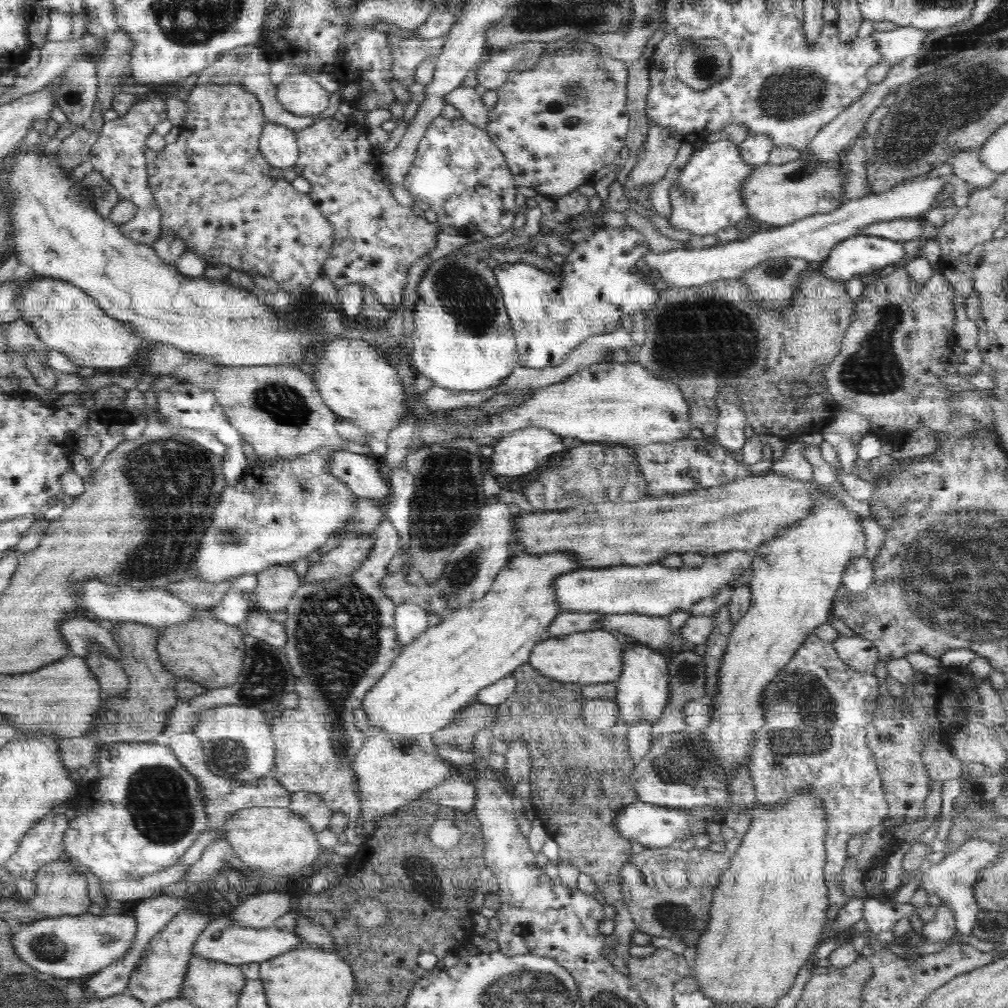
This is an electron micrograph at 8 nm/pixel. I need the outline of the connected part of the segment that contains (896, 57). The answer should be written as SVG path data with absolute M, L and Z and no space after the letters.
M902 26L891 31L873 31L871 37L875 40L881 58L886 63L895 65L921 49L928 31L913 26Z

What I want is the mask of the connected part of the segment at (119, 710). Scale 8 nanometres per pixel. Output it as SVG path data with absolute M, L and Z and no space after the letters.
M118 622L112 631L121 649L119 662L129 680L128 690L102 700L98 713L96 738L99 744L120 744L123 741L154 744L158 734L167 728L168 716L176 706L175 686L178 678L163 670L157 652L158 629L138 623Z

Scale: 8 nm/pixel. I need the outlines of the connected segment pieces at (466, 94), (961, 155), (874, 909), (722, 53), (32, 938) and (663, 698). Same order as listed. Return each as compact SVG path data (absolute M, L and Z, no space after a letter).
M460 85L452 92L448 92L444 99L447 104L460 110L464 120L473 126L487 130L491 110L484 106L481 96L476 93L474 88Z
M960 151L956 156L948 158L949 168L954 176L959 177L975 189L985 189L994 184L998 174L980 163L980 157L975 152Z
M868 896L864 901L863 919L869 926L869 932L877 935L880 932L892 932L898 920L909 917L915 910L910 903L897 903L894 899L884 902Z
M715 38L684 40L676 64L678 80L700 91L731 75L731 54Z
M86 912L78 916L42 918L28 924L22 922L12 928L12 943L22 961L56 978L86 979L126 956L136 936L138 921L135 916L124 913L92 915Z
M626 644L623 657L623 670L618 678L615 702L619 708L619 720L632 727L641 721L654 726L664 714L664 708L670 698L670 675L668 661L654 649L639 644Z

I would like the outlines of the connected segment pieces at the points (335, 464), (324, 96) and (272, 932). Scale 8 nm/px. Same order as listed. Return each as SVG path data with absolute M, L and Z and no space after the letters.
M334 451L329 456L328 466L358 499L372 499L386 507L386 498L391 493L389 479L374 458L350 451Z
M314 73L287 75L276 86L276 97L288 113L298 116L318 116L329 106L330 93L324 89Z
M220 917L208 922L204 932L197 938L192 947L193 956L205 958L206 960L215 960L226 964L246 964L250 962L264 962L283 952L288 952L302 943L300 937L295 932L287 930L278 930L275 926L272 928L244 928L237 926L231 918Z

